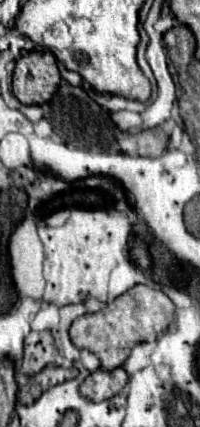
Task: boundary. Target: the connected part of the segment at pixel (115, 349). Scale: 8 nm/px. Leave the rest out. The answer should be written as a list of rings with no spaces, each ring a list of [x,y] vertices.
[[[138,284],[114,302],[106,304],[104,310],[76,318],[70,326],[70,340],[76,348],[92,350],[100,358],[102,368],[114,370],[124,364],[124,360],[130,356],[130,350],[138,342],[158,338],[158,334],[164,332],[174,322],[174,318],[174,302],[162,290]]]

